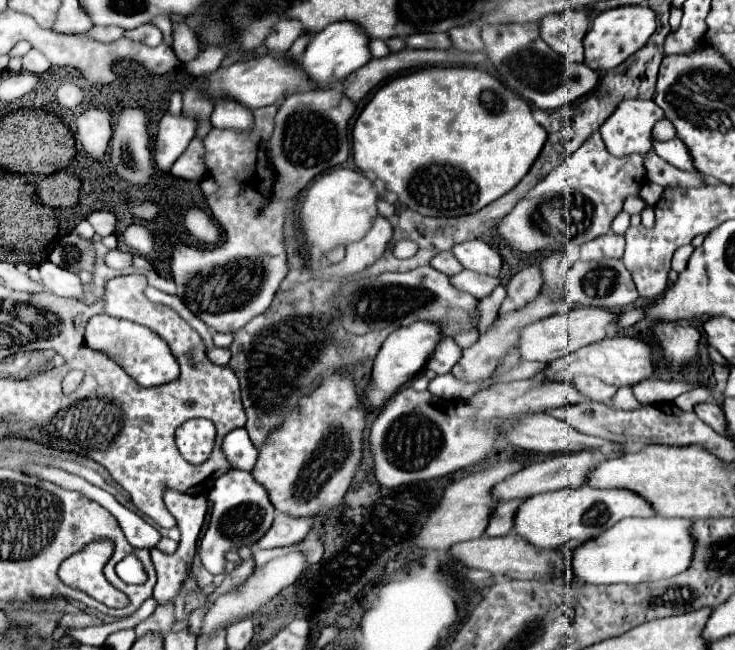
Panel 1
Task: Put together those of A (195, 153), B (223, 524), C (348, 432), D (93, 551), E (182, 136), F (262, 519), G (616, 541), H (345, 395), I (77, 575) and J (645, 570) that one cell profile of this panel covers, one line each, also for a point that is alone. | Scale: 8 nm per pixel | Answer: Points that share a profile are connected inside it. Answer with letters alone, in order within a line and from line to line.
A
B F
C H
D I
E
G J

